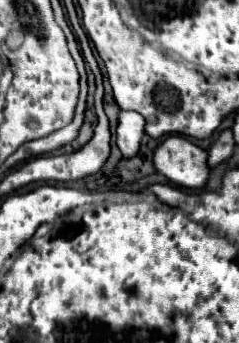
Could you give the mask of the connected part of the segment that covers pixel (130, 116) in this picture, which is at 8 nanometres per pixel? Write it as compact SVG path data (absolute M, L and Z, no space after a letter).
M120 111L116 125L116 145L124 157L134 157L144 135L144 117L134 111Z

